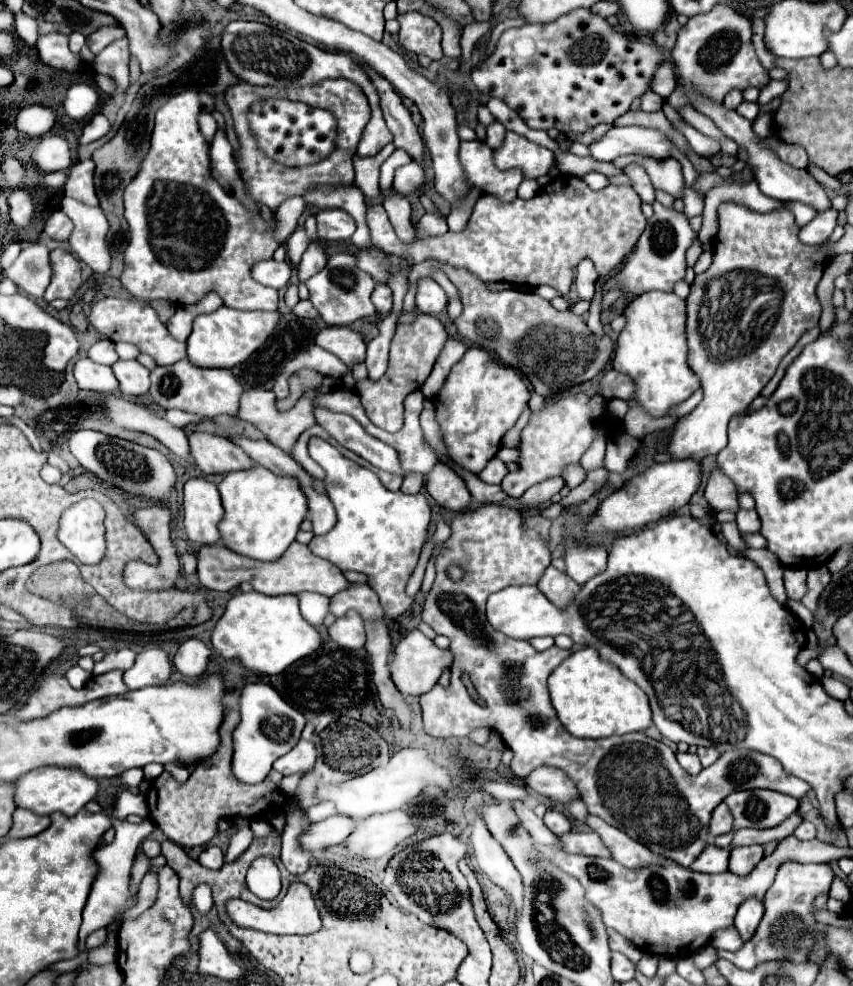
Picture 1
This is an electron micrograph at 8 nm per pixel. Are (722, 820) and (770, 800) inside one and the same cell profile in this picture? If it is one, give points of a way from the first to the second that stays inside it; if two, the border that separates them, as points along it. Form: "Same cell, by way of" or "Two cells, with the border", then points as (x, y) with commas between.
Two cells, with the border (724, 802), (729, 806), (729, 809), (733, 814), (733, 825), (735, 829)

